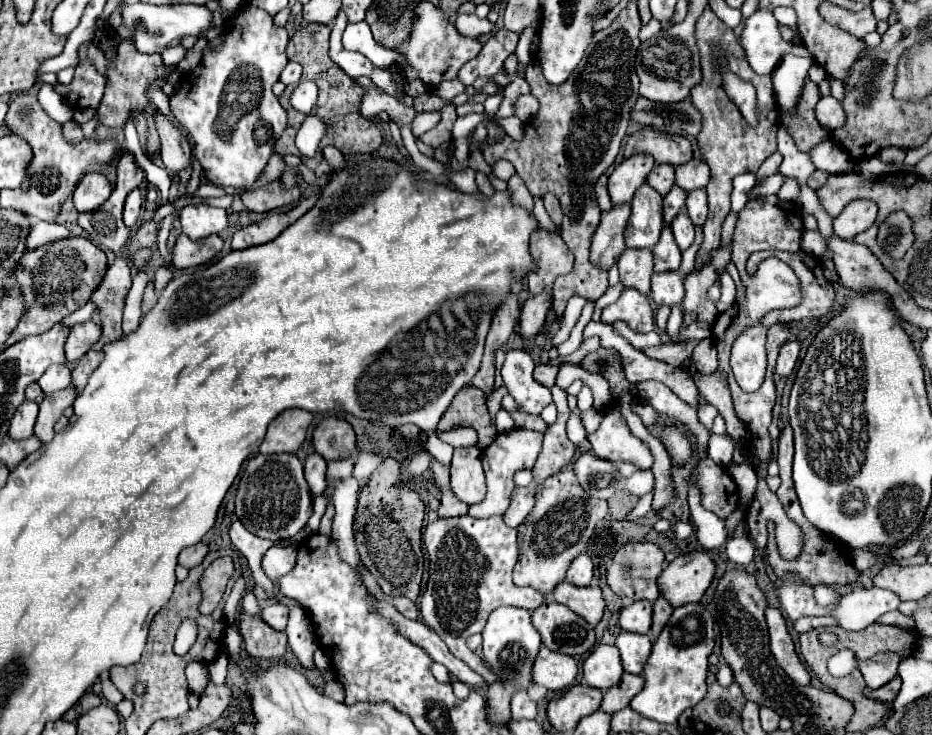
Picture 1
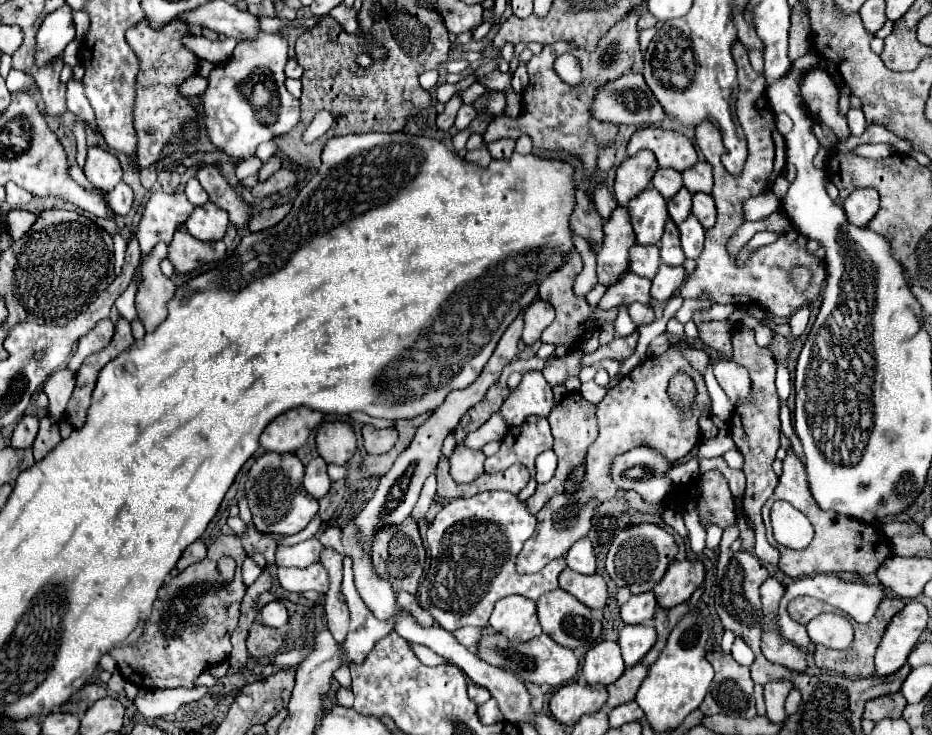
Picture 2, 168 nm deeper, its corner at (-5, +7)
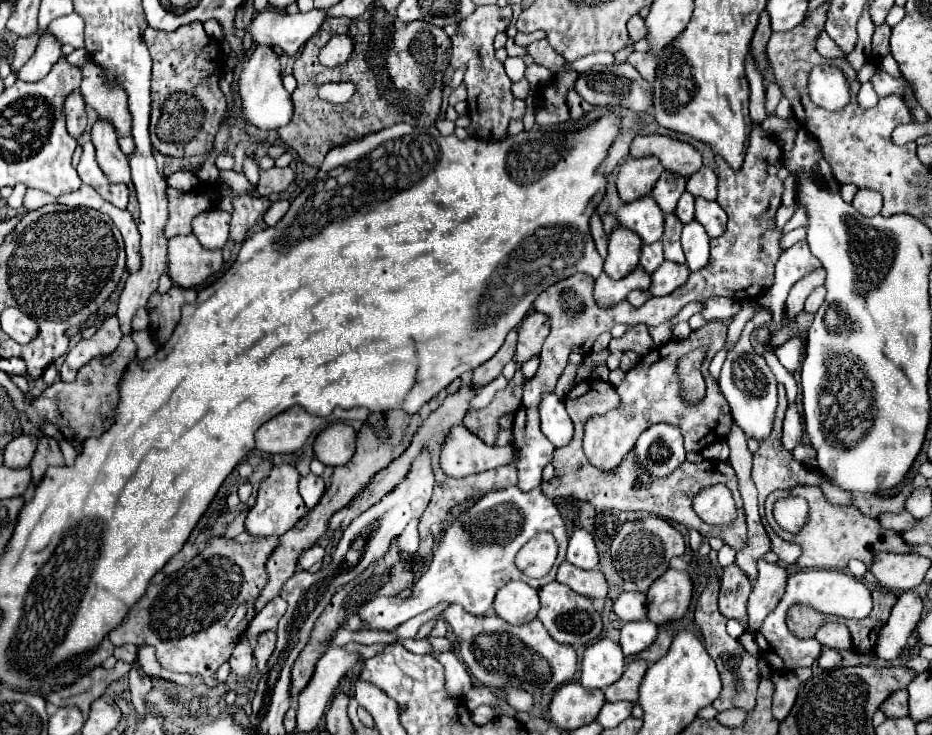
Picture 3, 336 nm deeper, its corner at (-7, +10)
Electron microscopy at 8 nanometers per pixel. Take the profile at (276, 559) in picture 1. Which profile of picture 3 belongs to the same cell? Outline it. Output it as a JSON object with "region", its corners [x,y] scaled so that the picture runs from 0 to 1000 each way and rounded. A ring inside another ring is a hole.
{"region":[[[336,741],[336,744],[332,744],[332,747],[327,747],[327,750],[321,752],[319,769],[321,769],[323,774],[332,774],[336,766],[345,763],[347,758],[349,758],[349,747],[347,747],[344,741]]]}

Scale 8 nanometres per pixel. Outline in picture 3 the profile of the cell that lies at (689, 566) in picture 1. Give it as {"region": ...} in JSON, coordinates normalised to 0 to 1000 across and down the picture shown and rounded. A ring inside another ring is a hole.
{"region":[[[716,774],[694,804],[694,839],[705,848],[731,842],[741,820],[744,790],[737,777]]]}

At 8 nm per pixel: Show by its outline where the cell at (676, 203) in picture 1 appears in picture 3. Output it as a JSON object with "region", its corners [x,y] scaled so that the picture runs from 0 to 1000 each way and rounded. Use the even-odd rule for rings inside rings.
{"region":[[[735,260],[724,284],[724,293],[731,298],[731,303],[744,301],[744,276],[746,276],[746,268],[739,265],[739,260]]]}

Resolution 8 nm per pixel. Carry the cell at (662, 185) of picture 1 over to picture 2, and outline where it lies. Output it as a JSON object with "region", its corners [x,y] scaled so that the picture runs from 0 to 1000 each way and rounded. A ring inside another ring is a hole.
{"region":[[[705,231],[701,245],[698,245],[698,253],[705,256],[709,261],[709,267],[714,272],[720,272],[733,253],[733,245],[731,245],[731,237],[724,234],[724,231]]]}

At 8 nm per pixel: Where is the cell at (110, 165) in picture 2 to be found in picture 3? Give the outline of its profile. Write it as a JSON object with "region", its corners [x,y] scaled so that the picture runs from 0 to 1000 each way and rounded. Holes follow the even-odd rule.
{"region":[[[106,162],[100,176],[98,176],[98,192],[102,197],[102,214],[113,235],[113,241],[119,249],[138,249],[141,235],[138,235],[138,222],[136,211],[128,203],[123,176],[115,162]]]}

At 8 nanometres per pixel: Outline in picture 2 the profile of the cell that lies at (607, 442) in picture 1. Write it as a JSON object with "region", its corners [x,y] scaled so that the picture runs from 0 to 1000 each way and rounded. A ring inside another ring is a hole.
{"region":[[[718,471],[716,479],[709,484],[696,484],[690,490],[681,503],[677,503],[662,528],[658,528],[647,547],[643,547],[641,558],[641,574],[643,574],[643,593],[634,604],[630,615],[630,631],[628,631],[628,653],[623,664],[615,672],[600,672],[583,688],[583,694],[576,699],[576,721],[574,727],[563,737],[561,748],[555,756],[555,778],[557,781],[574,781],[580,778],[587,765],[606,756],[608,748],[626,729],[630,729],[634,718],[636,694],[643,683],[649,683],[660,675],[662,659],[653,648],[656,626],[681,607],[703,607],[705,612],[711,612],[714,623],[720,623],[720,629],[726,629],[729,623],[737,620],[752,599],[750,585],[750,569],[756,555],[763,552],[763,541],[759,536],[759,527],[754,512],[733,487],[731,471]],[[735,503],[744,514],[748,541],[741,561],[729,561],[729,555],[720,547],[716,536],[716,520],[726,506]]]}

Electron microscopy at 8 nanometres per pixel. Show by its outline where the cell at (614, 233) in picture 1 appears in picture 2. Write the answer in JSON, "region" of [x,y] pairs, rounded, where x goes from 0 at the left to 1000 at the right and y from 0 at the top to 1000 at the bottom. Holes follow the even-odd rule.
{"region":[[[660,283],[647,316],[649,327],[641,348],[641,376],[647,389],[656,389],[675,367],[675,337],[681,332],[681,316],[673,286]]]}

